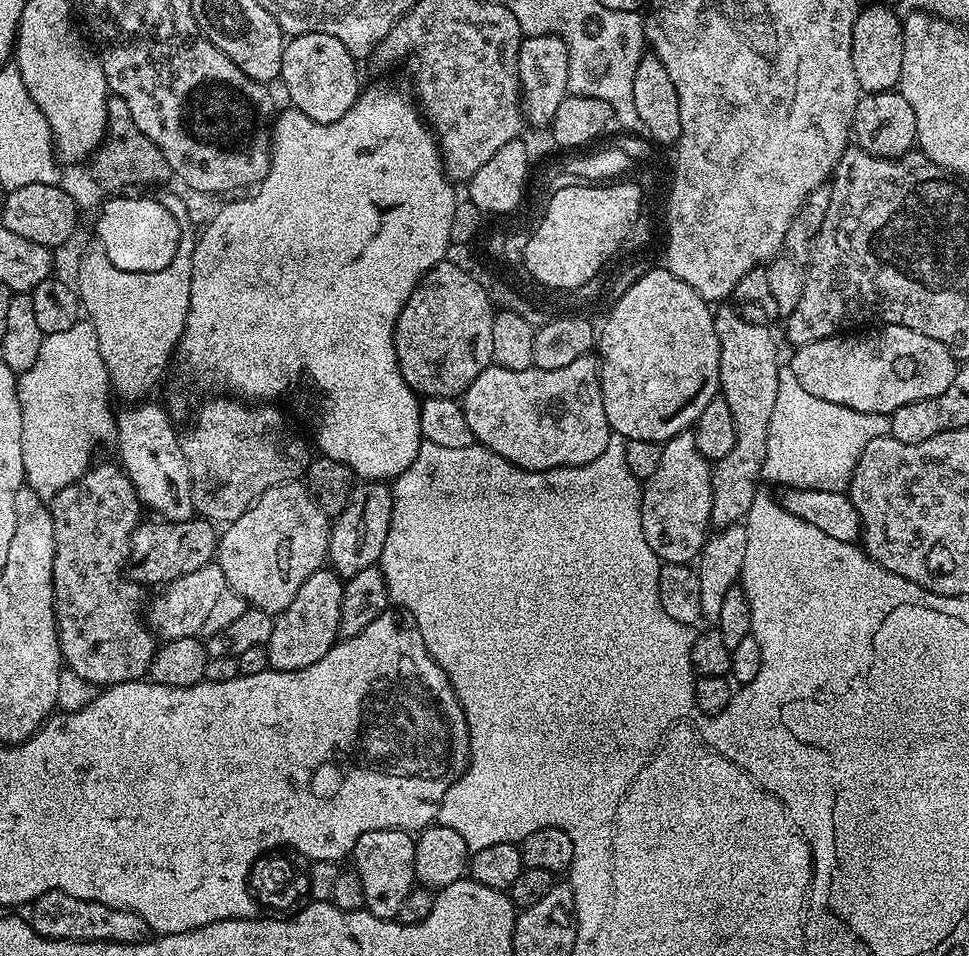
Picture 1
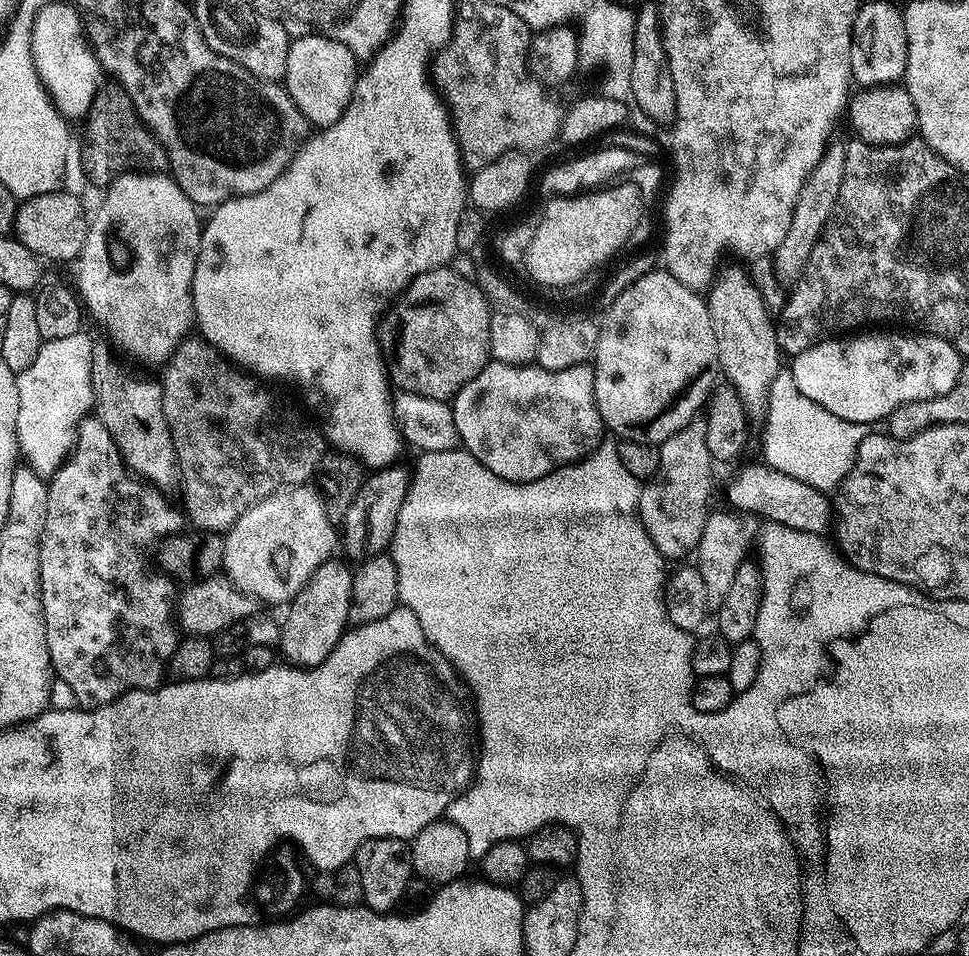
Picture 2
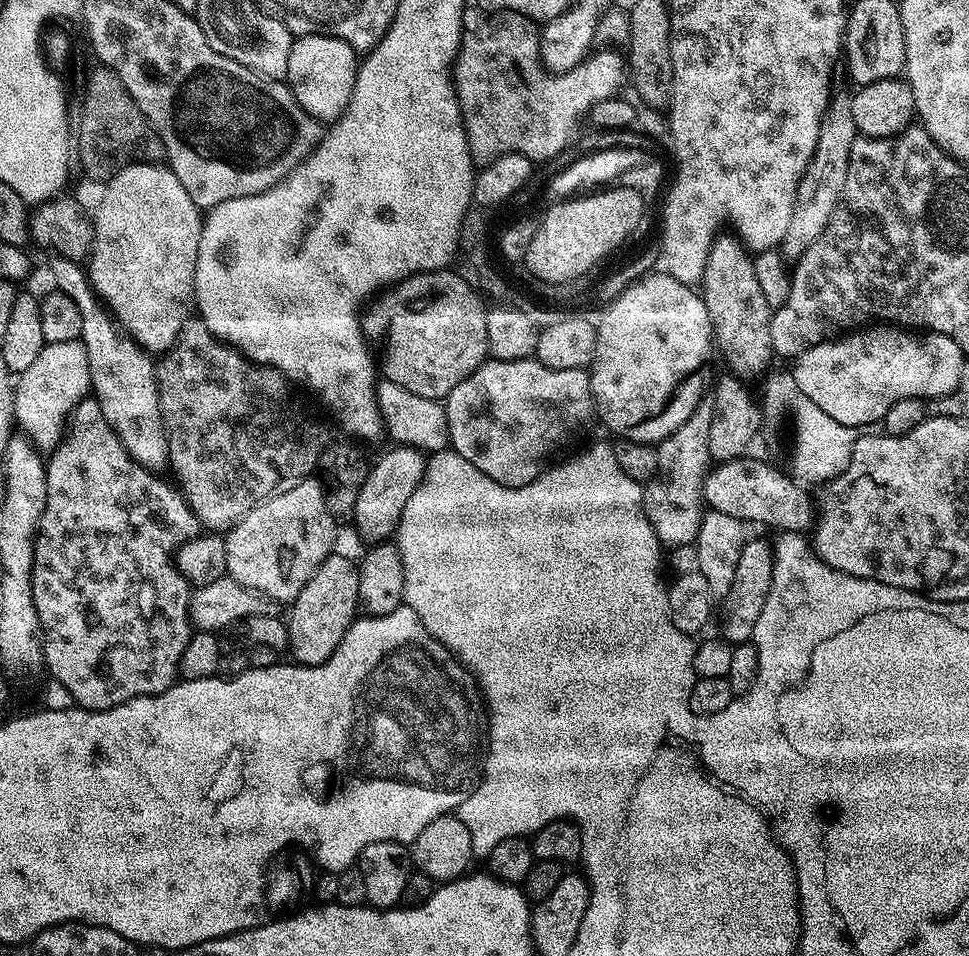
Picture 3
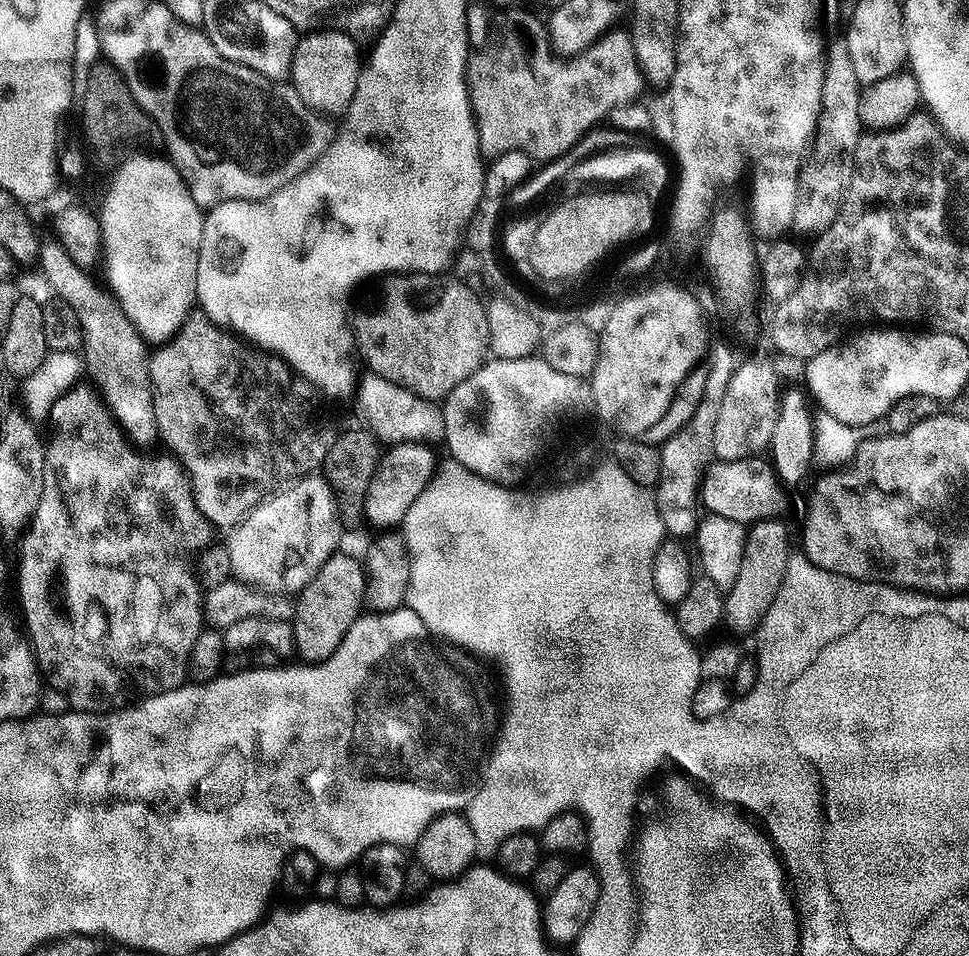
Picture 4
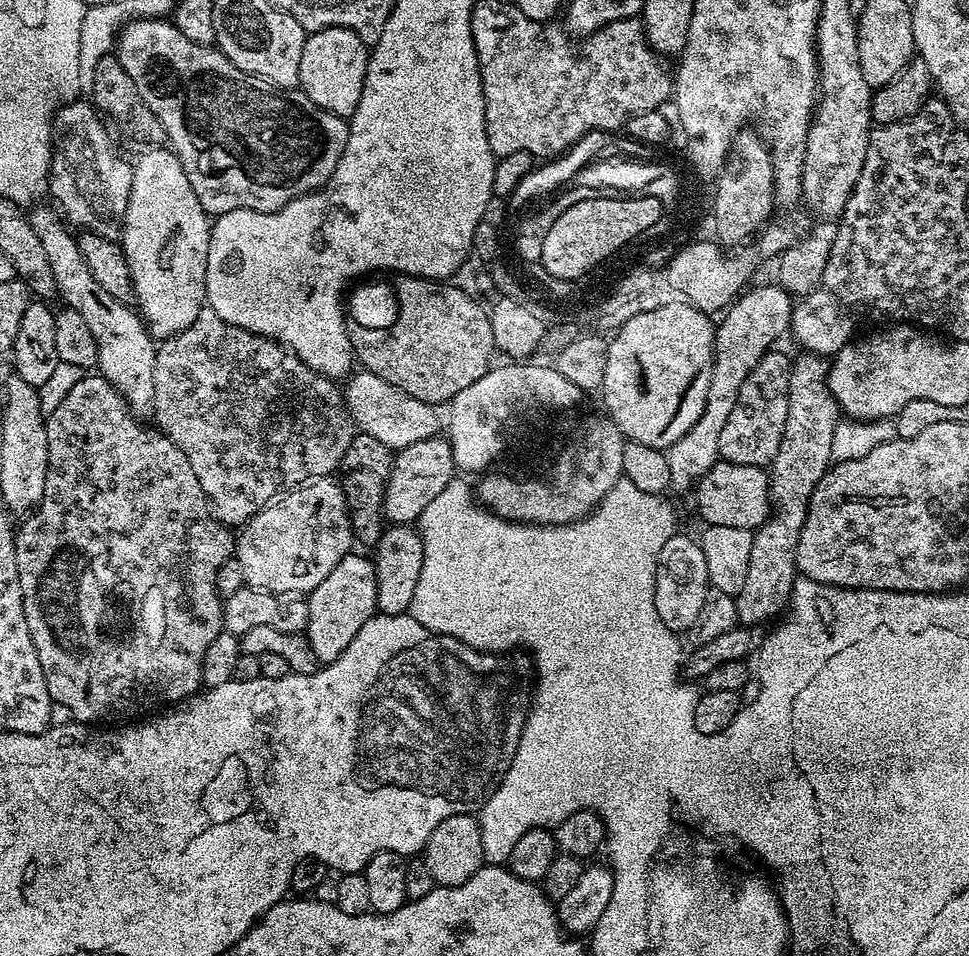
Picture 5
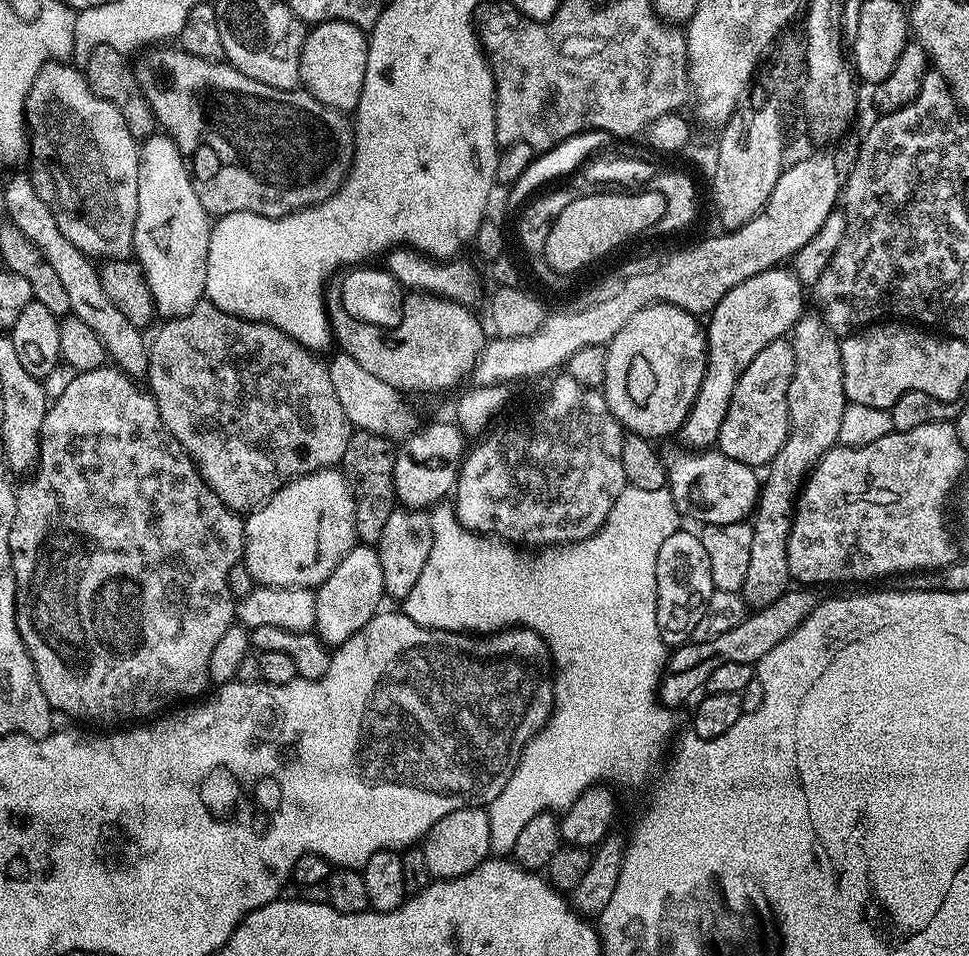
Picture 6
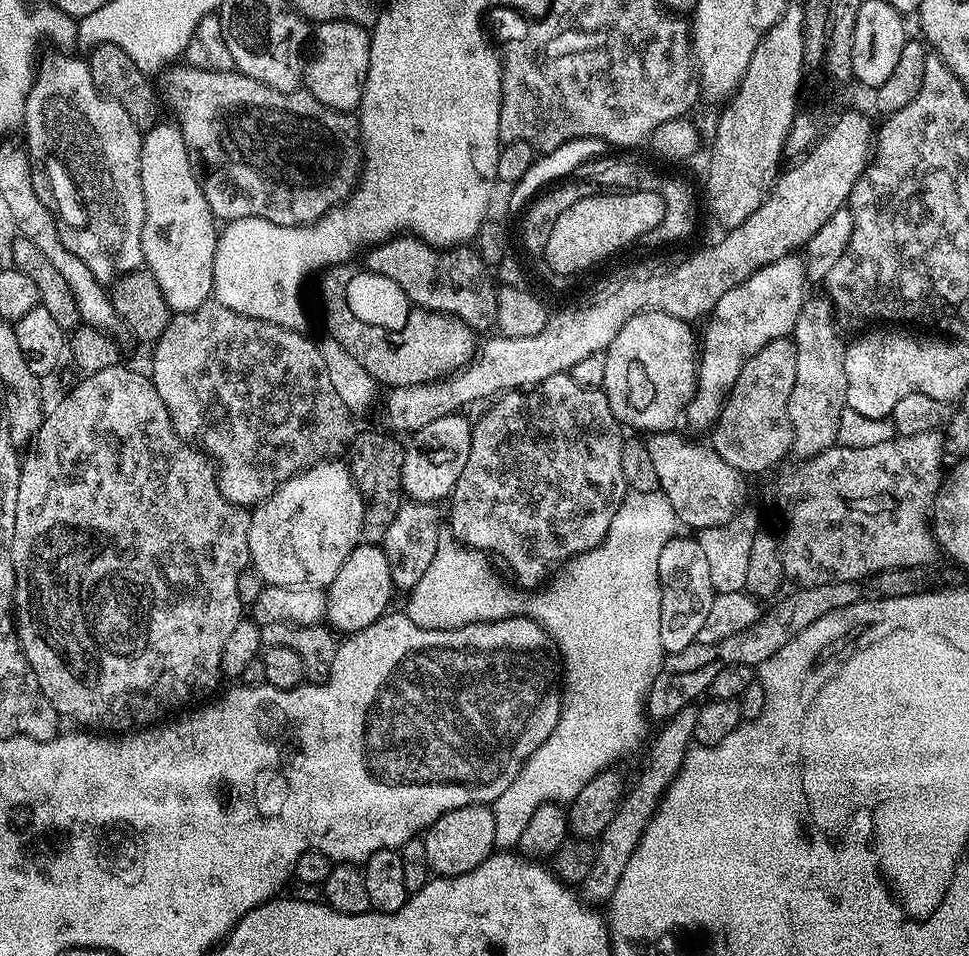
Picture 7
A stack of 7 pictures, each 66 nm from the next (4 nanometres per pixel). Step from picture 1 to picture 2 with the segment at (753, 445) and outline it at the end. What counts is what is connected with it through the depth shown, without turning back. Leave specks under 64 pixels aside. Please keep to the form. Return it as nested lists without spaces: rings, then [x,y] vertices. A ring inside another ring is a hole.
[[[743,267],[732,268],[719,275],[716,283],[707,289],[706,303],[710,326],[714,326],[718,362],[723,379],[732,385],[742,402],[749,421],[767,421],[770,386],[782,371],[782,353],[776,341],[776,326],[758,290]]]

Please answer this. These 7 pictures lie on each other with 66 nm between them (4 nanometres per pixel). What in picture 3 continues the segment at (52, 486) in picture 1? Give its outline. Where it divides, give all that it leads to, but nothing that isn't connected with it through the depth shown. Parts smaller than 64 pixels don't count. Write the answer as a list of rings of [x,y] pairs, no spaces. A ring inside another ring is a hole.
[[[77,340],[47,344],[30,369],[17,377],[14,388],[15,421],[23,435],[39,451],[53,451],[63,439],[67,417],[87,397],[90,389],[89,360],[84,344]]]

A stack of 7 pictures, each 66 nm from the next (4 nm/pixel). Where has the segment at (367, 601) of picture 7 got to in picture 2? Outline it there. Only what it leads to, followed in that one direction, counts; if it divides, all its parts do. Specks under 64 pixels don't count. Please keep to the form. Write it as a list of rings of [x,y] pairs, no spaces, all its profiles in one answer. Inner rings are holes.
[[[333,558],[318,566],[304,589],[287,605],[288,617],[283,617],[282,620],[278,648],[283,659],[284,656],[288,659],[285,661],[289,665],[301,668],[318,667],[328,657],[330,650],[338,646],[349,627],[353,569],[343,559],[339,559]]]

